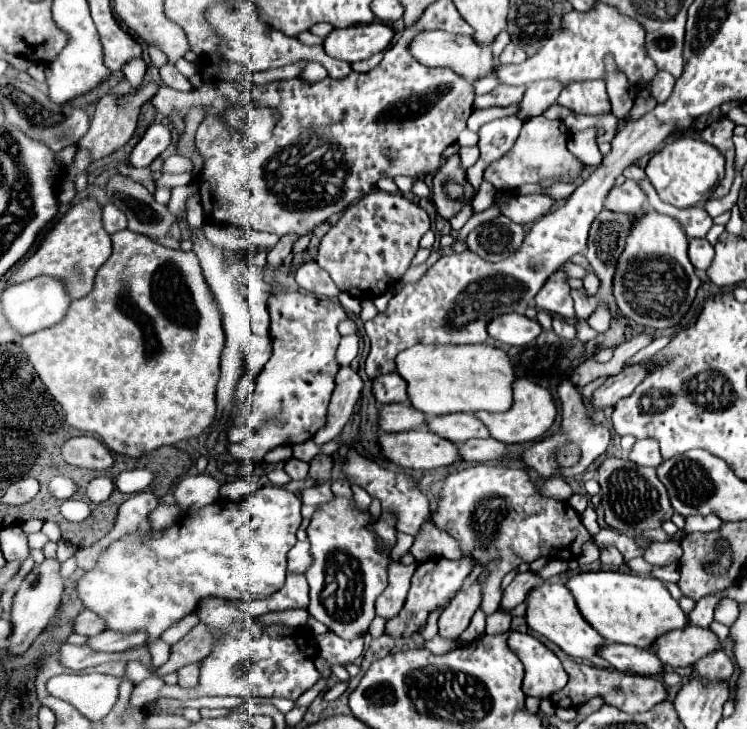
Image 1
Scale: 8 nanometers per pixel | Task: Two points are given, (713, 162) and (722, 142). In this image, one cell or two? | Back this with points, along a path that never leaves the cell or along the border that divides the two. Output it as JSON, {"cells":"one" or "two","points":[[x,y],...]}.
{"cells":"two","points":[[699,137],[705,143],[713,145],[725,158],[724,177],[718,182],[718,186],[715,187],[712,197]]}

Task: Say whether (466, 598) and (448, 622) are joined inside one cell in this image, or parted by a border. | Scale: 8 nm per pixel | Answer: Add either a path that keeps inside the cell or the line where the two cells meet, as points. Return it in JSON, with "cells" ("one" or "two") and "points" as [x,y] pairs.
{"cells":"one","points":[[452,623]]}

